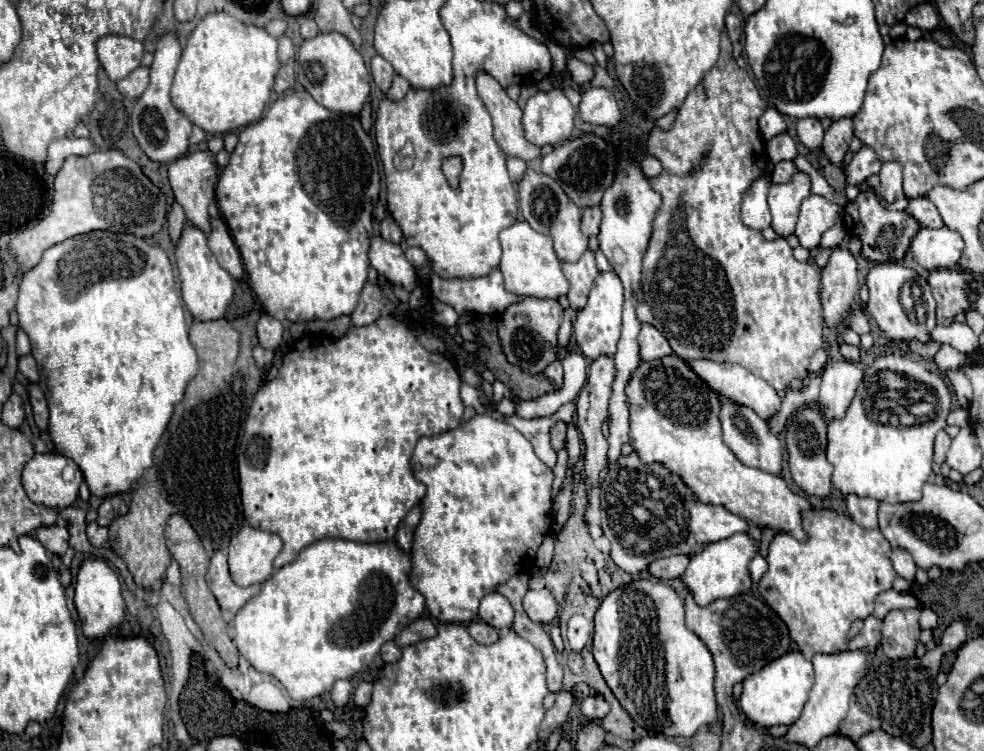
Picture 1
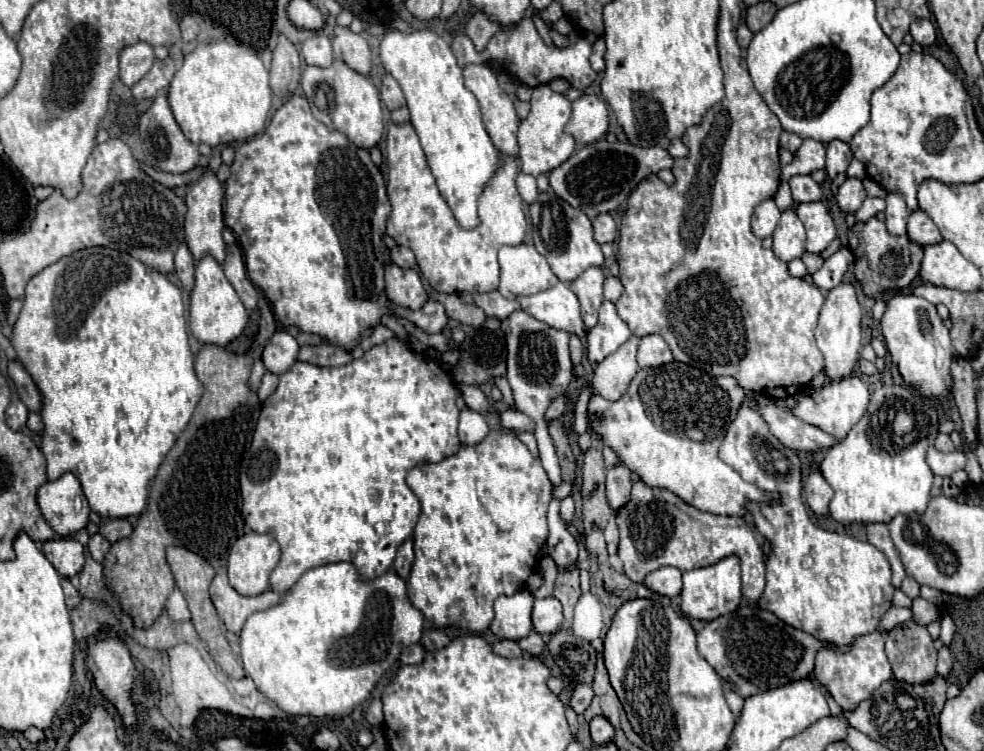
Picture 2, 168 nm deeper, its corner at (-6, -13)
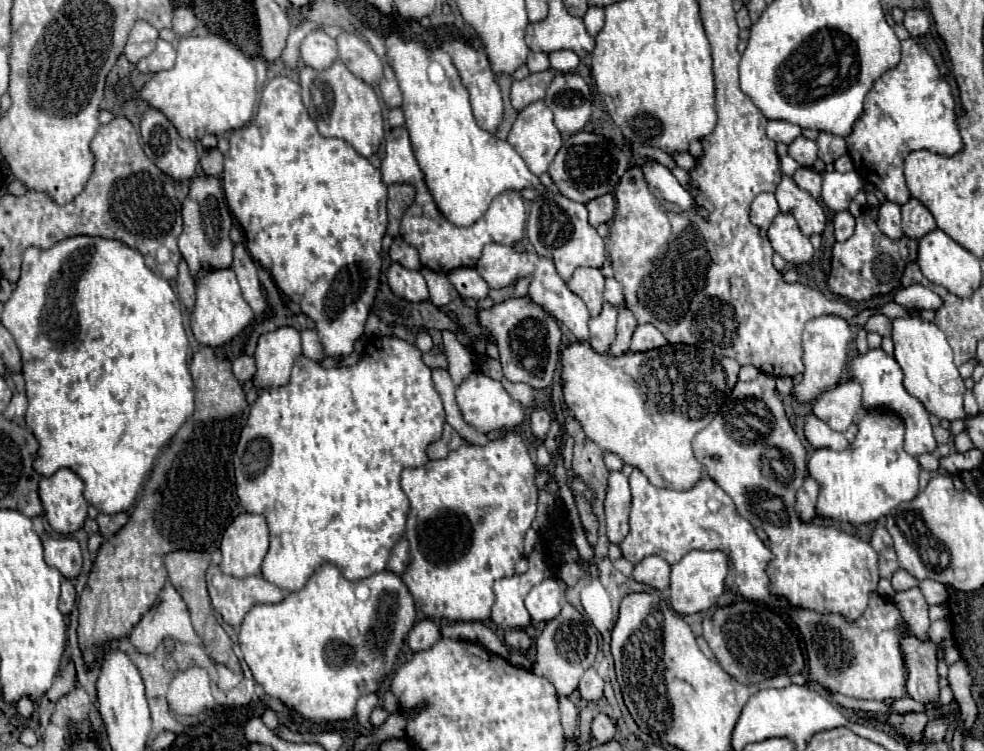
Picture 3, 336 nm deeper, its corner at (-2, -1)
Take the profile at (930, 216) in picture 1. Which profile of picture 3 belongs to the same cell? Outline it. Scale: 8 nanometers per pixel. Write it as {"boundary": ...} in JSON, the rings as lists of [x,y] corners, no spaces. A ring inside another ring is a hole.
{"boundary":[[[910,199],[908,203],[902,205],[902,231],[906,237],[920,239],[934,229],[936,221],[932,213],[918,199]]]}

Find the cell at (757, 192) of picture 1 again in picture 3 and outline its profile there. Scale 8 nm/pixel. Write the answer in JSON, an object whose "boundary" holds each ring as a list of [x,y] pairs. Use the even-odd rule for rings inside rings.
{"boundary":[[[760,193],[754,201],[752,201],[752,211],[750,211],[750,221],[756,227],[768,229],[770,221],[780,213],[778,203],[774,199],[774,193]]]}

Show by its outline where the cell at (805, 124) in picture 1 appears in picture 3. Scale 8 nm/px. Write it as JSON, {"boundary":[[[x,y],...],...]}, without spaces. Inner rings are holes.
{"boundary":[[[804,135],[796,137],[796,139],[790,143],[790,147],[788,147],[788,155],[790,155],[794,161],[798,161],[800,165],[804,165],[804,167],[814,165],[816,153],[818,153],[816,141],[806,139]]]}

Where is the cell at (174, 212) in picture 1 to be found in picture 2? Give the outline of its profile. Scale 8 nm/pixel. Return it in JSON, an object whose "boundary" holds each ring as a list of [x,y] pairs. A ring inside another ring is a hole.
{"boundary":[[[182,243],[176,251],[176,273],[184,285],[184,289],[190,293],[190,289],[194,287],[194,259],[186,247],[186,243]]]}

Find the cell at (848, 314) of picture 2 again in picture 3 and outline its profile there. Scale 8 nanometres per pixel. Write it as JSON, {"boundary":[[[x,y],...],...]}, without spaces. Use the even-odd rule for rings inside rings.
{"boundary":[[[822,315],[810,321],[804,329],[802,345],[804,345],[804,381],[800,385],[794,385],[796,399],[800,401],[810,401],[816,399],[818,393],[824,393],[826,389],[834,387],[840,381],[840,375],[848,363],[850,355],[850,345],[854,341],[854,333],[850,329],[850,323],[838,315]]]}

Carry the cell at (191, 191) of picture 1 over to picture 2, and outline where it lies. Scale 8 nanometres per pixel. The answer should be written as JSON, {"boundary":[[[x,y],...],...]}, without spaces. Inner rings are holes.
{"boundary":[[[206,173],[186,193],[186,205],[188,205],[188,213],[186,213],[186,221],[184,221],[186,245],[196,261],[200,261],[204,255],[212,255],[218,263],[222,263],[226,259],[226,243],[222,239],[222,233],[226,229],[224,215],[222,215],[222,203],[224,203],[224,187],[216,179],[214,173]]]}

